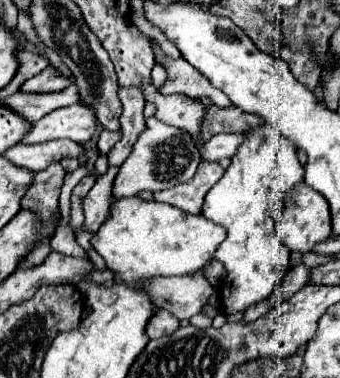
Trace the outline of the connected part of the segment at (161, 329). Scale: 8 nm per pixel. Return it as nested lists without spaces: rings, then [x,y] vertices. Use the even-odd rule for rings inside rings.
[[[156,310],[156,314],[150,318],[148,326],[146,326],[146,334],[152,338],[152,340],[158,340],[160,336],[166,336],[166,334],[172,334],[176,328],[180,326],[180,320],[164,310]]]

